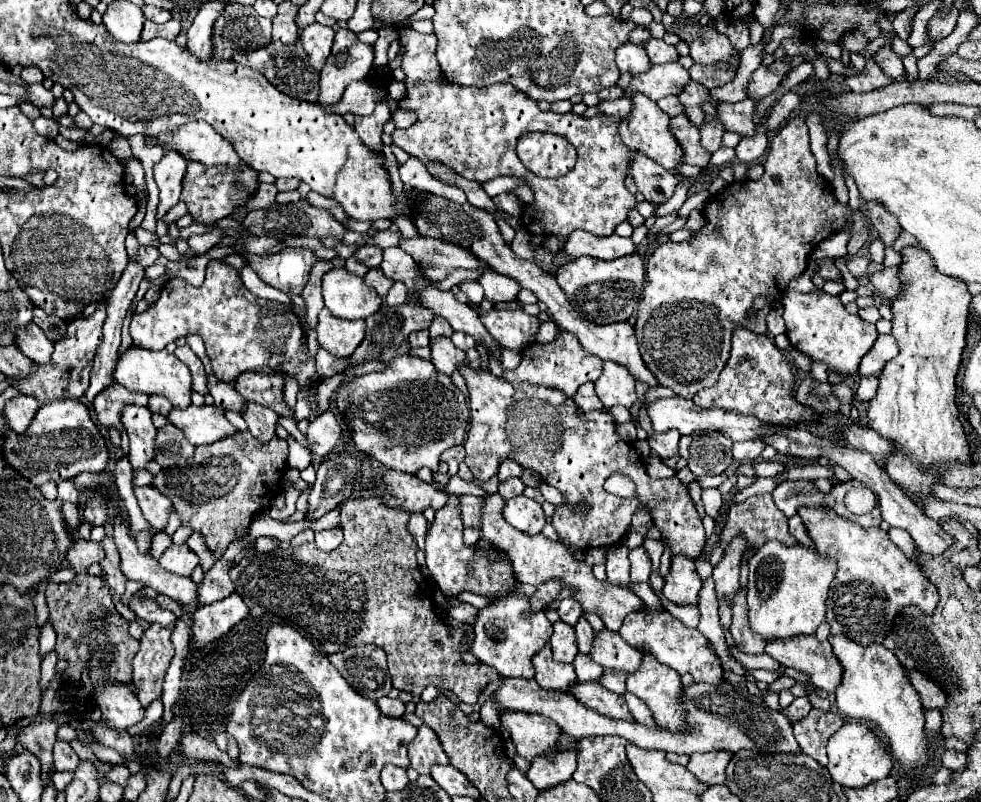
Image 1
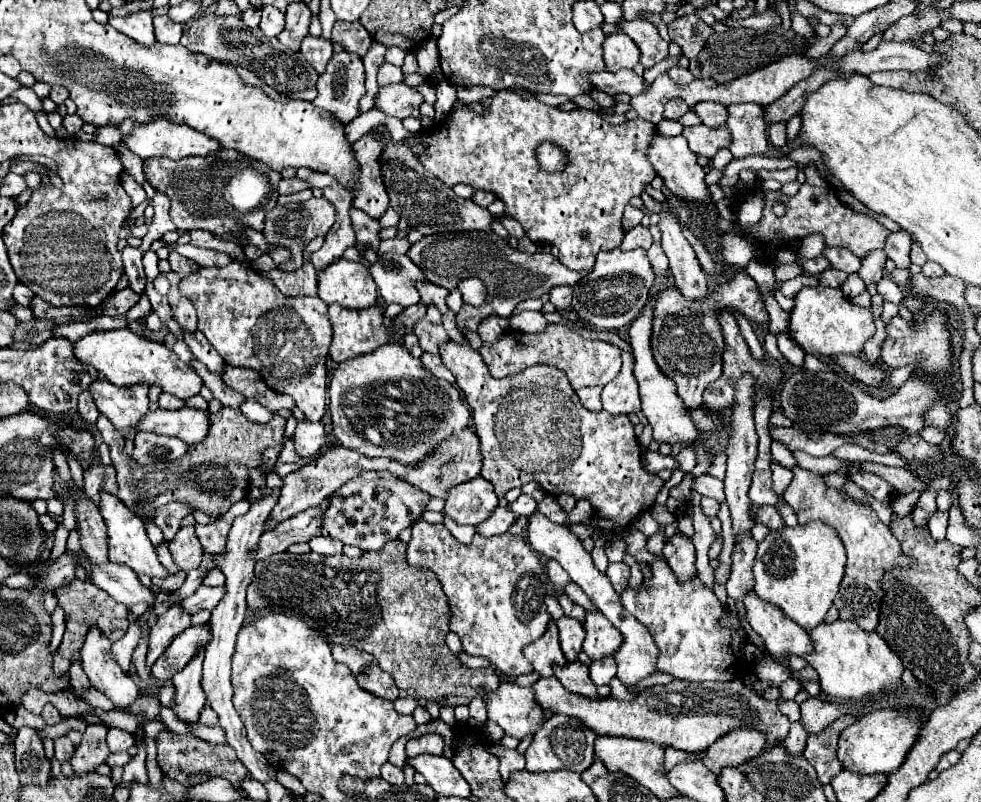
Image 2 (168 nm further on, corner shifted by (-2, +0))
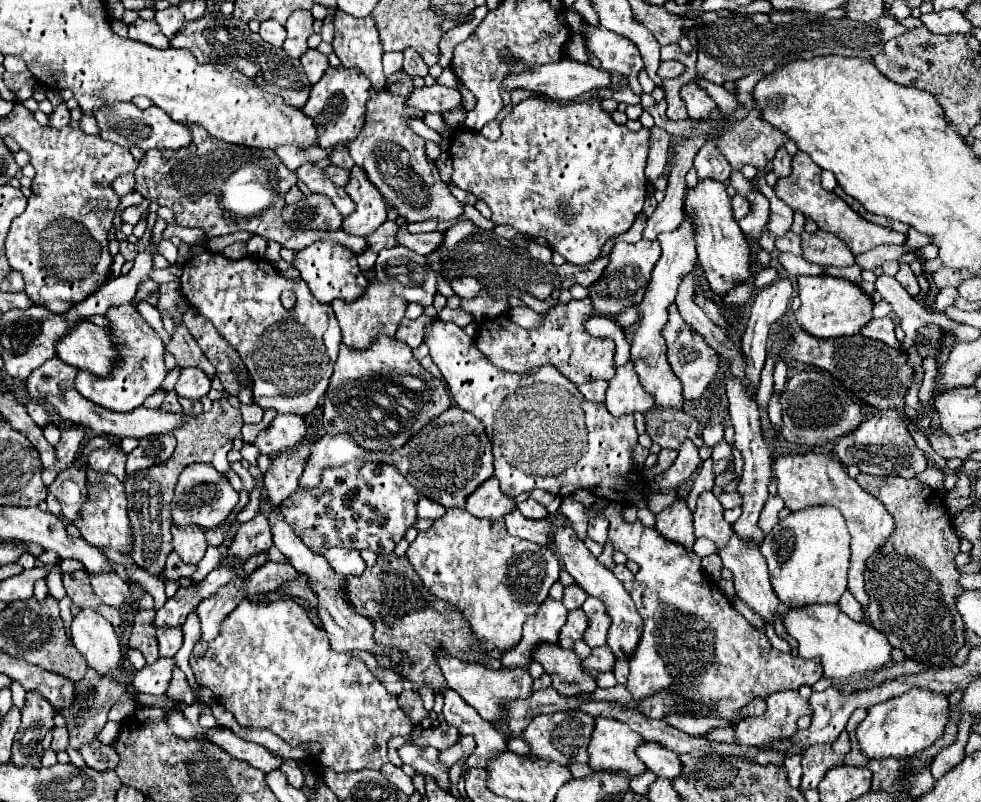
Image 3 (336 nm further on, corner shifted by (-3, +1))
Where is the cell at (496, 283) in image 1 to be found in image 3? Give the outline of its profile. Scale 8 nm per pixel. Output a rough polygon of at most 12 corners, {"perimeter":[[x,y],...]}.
{"perimeter":[[458,277],[452,285],[454,293],[472,299],[480,291],[474,277]]}

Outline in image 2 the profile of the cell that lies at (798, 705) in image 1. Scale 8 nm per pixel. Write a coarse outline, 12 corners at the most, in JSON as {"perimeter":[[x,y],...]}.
{"perimeter":[[791,722],[785,748],[801,754],[807,730],[803,722]]}

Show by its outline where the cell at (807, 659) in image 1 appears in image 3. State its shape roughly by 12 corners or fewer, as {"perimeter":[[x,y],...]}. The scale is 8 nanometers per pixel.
{"perimeter":[[734,531],[718,555],[736,595],[772,623],[784,613],[760,543]]}

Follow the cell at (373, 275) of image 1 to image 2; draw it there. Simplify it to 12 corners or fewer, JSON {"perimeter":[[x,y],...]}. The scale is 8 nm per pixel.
{"perimeter":[[395,252],[371,268],[381,298],[391,304],[419,302],[415,278],[423,272]]}

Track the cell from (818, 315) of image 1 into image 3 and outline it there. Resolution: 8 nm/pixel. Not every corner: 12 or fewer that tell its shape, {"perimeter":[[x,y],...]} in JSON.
{"perimeter":[[798,277],[796,323],[820,339],[848,337],[872,319],[852,281]]}

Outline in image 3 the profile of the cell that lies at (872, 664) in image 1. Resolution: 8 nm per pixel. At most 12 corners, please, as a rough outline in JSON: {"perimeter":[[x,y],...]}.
{"perimeter":[[838,605],[786,609],[798,655],[848,681],[890,663],[892,647]]}

